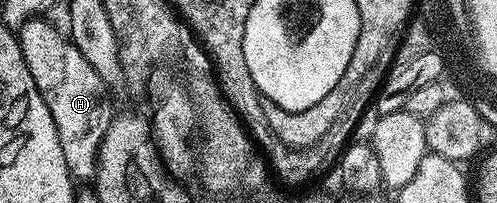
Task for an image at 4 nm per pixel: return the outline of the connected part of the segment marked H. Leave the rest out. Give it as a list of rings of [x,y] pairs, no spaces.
[[[45,18],[28,19],[16,33],[16,38],[27,62],[27,70],[31,70],[31,78],[43,102],[47,102],[47,110],[51,110],[67,170],[74,181],[92,181],[97,174],[97,155],[111,119],[109,100],[105,97],[107,86],[95,70],[91,70],[91,64],[79,54],[68,35],[48,24]]]

